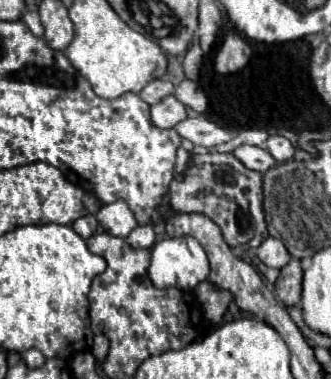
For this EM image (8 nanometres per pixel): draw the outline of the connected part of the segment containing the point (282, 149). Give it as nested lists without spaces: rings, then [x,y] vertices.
[[[271,135],[265,145],[267,145],[267,151],[277,161],[289,161],[293,157],[293,153],[295,153],[295,147],[291,145],[291,141],[285,139],[285,137],[281,137],[281,135]]]

